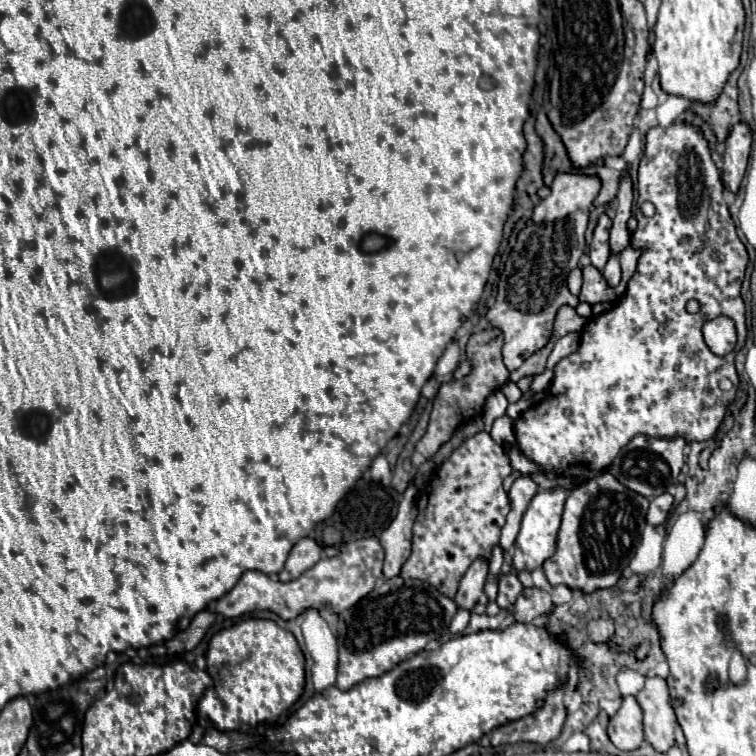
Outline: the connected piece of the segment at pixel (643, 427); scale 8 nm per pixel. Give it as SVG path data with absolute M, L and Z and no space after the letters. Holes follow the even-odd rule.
M674 122L668 128L654 126L648 130L646 150L638 168L638 204L646 200L652 202L656 214L646 218L642 212L636 212L638 228L630 242L630 246L640 252L636 272L630 278L622 300L618 300L612 310L588 320L582 330L578 352L556 364L548 388L550 396L532 404L514 422L518 446L528 460L542 464L556 474L572 476L576 482L586 482L606 470L636 434L658 438L682 436L686 442L708 440L714 436L736 396L738 374L734 356L746 340L746 308L740 298L740 284L746 274L748 254L736 234L722 190L712 150L698 126ZM692 298L700 302L698 314L686 312L686 302ZM720 314L730 316L738 330L738 344L734 352L726 356L712 354L702 338L702 324ZM722 378L732 382L730 390L720 388Z

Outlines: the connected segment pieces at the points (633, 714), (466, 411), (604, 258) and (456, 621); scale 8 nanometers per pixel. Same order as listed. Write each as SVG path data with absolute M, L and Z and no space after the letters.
M634 696L622 698L622 706L608 720L608 736L612 744L620 750L636 750L644 742L644 728L642 728L642 710Z
M490 328L490 330L472 334L468 340L468 346L466 346L466 356L472 360L472 372L458 382L442 384L438 390L438 396L432 404L428 430L416 444L416 450L424 458L432 458L436 454L436 450L454 434L454 430L460 426L460 422L478 416L478 410L484 408L486 396L490 392L494 392L498 386L504 386L508 382L510 372L506 370L506 366L502 362L502 332L500 330Z
M602 214L598 218L598 226L594 230L594 238L592 238L590 252L588 252L592 266L596 266L598 270L602 270L610 258L610 246L608 246L610 228L612 228L612 220L606 214Z
M459 609L450 624L449 631L452 634L459 634L466 628L469 623L469 620L470 611L465 609Z

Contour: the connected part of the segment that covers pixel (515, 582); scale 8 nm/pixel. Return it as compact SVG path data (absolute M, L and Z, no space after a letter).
M504 574L504 576L500 576L500 580L498 580L498 598L496 598L498 606L502 610L510 610L512 604L514 604L514 600L516 600L516 596L522 592L522 588L524 586L520 584L520 580L518 580L516 574Z

